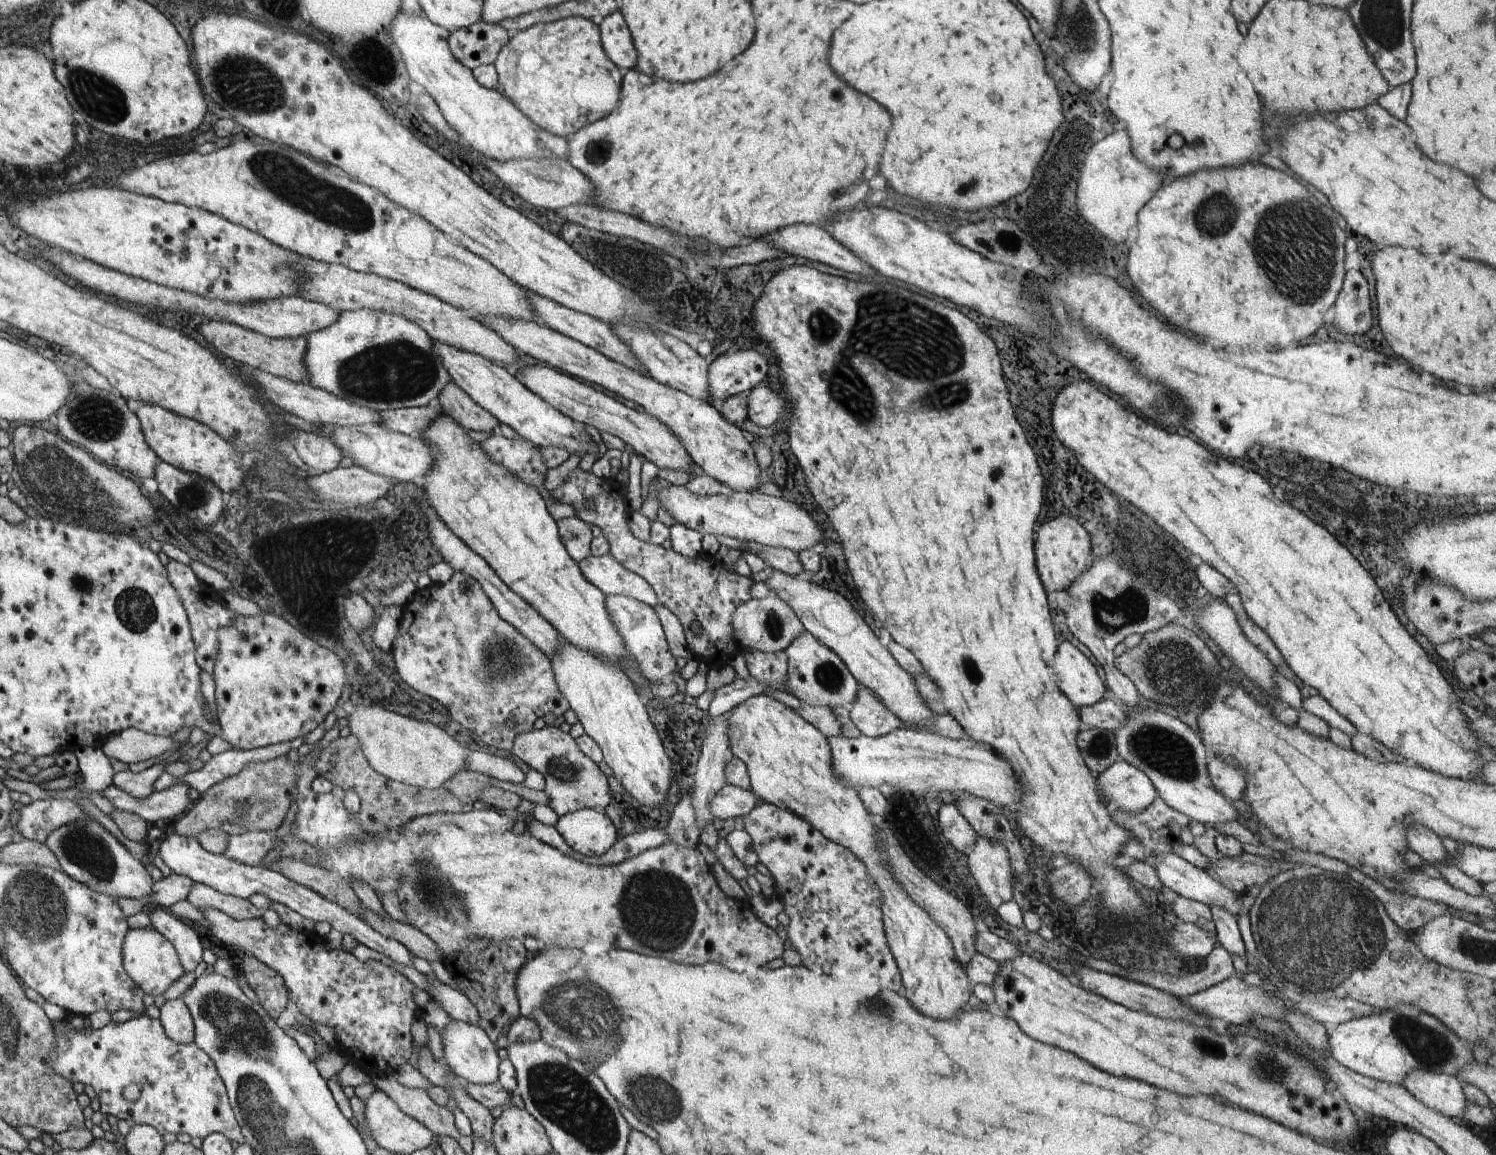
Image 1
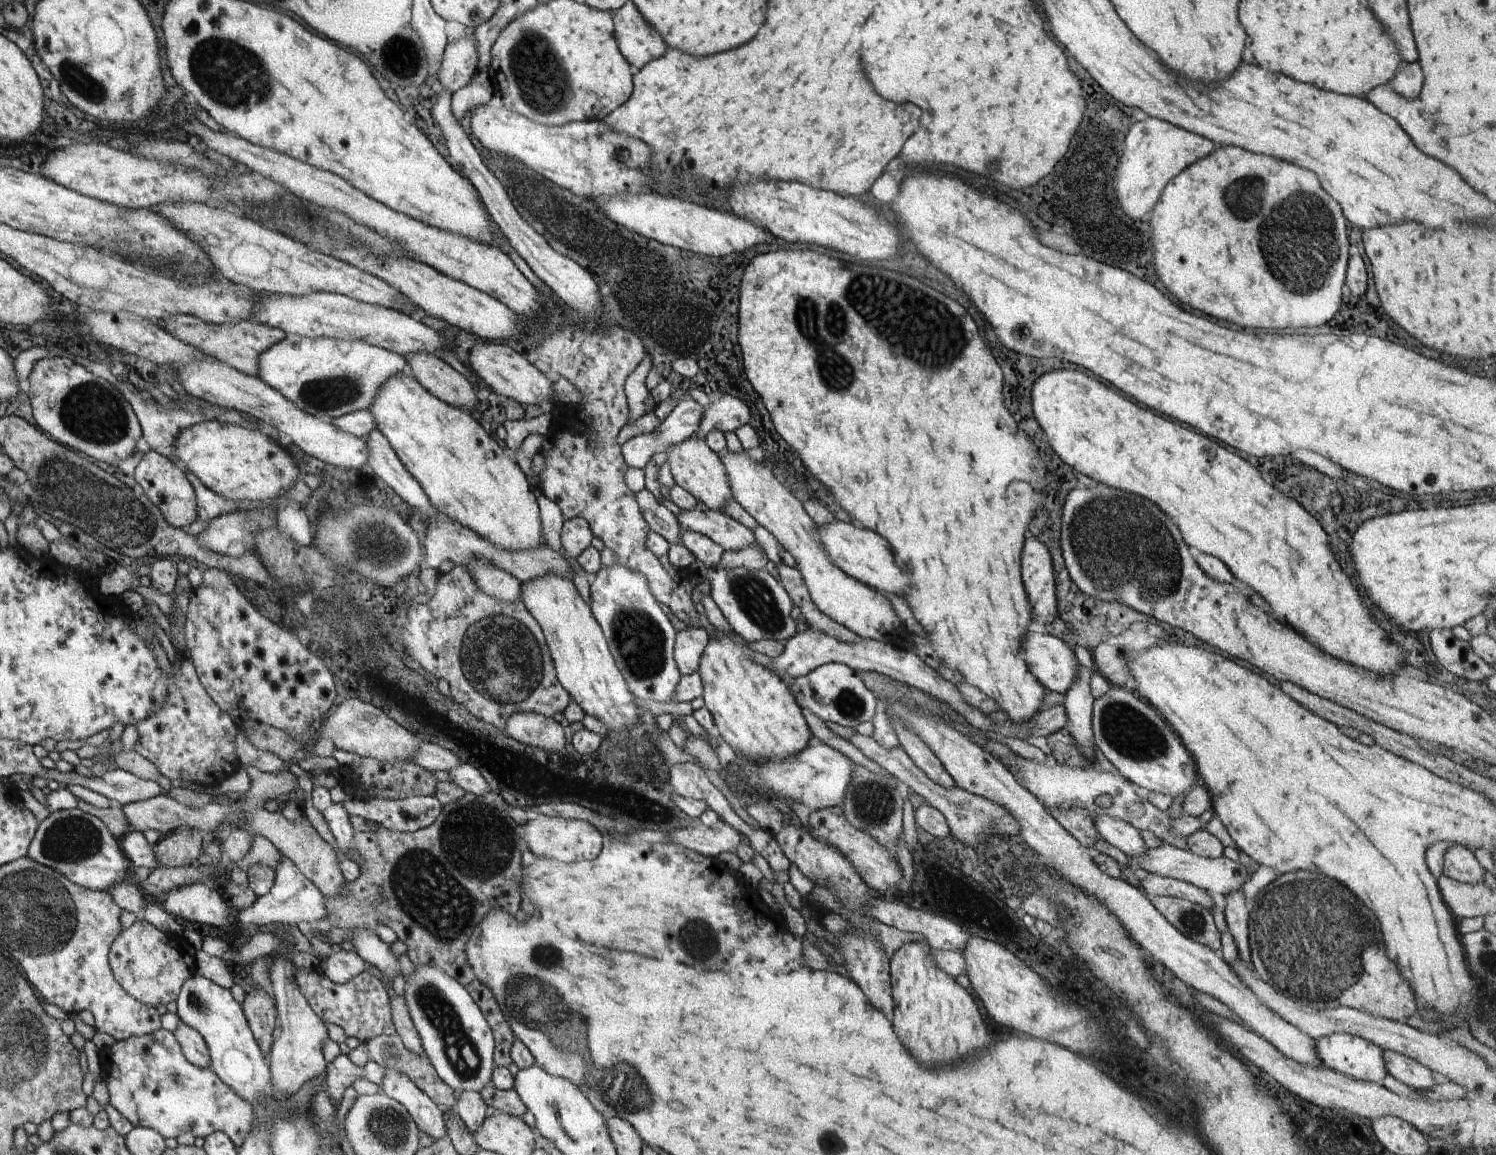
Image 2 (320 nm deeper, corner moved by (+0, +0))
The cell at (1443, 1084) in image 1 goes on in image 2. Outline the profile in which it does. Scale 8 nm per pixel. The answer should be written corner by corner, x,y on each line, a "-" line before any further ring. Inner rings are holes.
1386,1050
1384,1060
1389,1075
1409,1088
1422,1091
1436,1084
1432,1077
1432,1070
1408,1056

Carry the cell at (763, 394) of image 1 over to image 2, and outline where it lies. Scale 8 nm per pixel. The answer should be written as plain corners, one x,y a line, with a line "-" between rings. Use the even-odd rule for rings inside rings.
724,394
706,408
695,436
705,440
712,430
736,431
740,426
748,425
751,418
752,412
745,400

